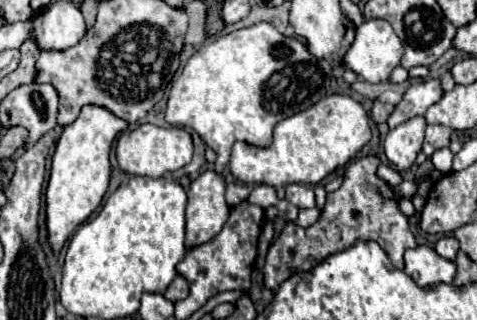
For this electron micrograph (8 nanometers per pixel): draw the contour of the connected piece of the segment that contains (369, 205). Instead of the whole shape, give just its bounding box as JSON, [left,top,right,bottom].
[263,155,417,291]

